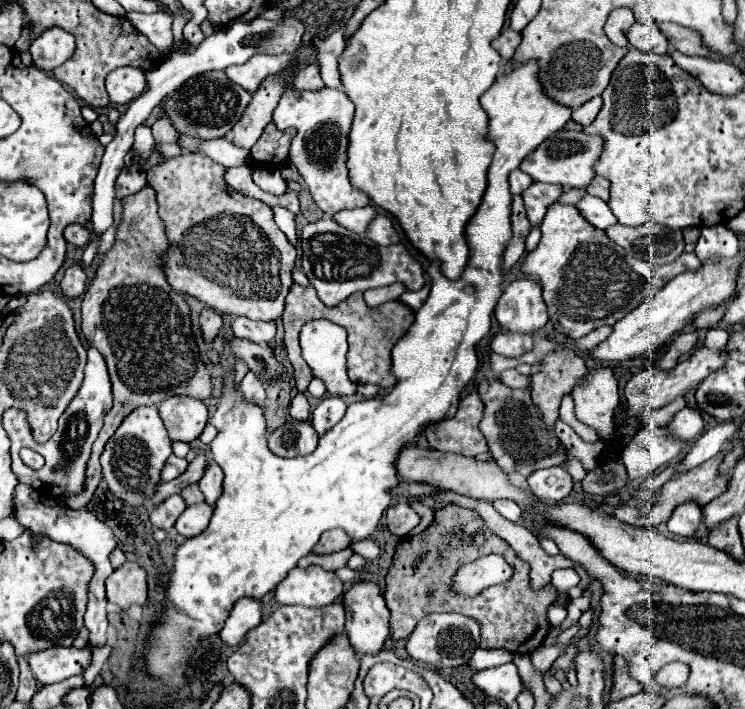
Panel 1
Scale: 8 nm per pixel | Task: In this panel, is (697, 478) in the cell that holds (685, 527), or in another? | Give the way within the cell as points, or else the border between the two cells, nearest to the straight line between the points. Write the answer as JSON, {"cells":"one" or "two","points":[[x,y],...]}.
{"cells":"two","points":[[667,523],[673,510],[686,501],[695,500],[702,507]]}

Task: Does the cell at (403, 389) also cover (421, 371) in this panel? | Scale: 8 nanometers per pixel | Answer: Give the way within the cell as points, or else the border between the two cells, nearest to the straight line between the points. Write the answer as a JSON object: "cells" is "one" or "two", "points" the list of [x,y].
{"cells":"one","points":[[418,386]]}

